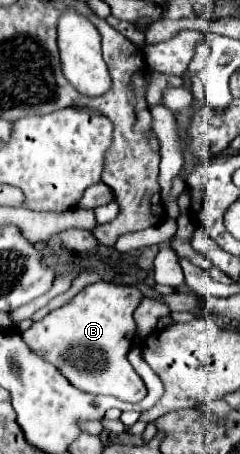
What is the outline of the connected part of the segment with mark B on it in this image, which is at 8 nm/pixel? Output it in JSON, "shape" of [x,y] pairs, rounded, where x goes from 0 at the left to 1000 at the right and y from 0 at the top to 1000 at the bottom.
{"shape":[[[438,619],[379,623],[329,641],[288,672],[146,707],[129,725],[96,733],[96,747],[138,773],[221,800],[313,852],[363,866],[471,870],[504,883],[571,888],[604,874],[613,857],[538,804],[529,778],[563,742],[554,685],[588,654],[596,645],[546,628],[471,628]]]}

